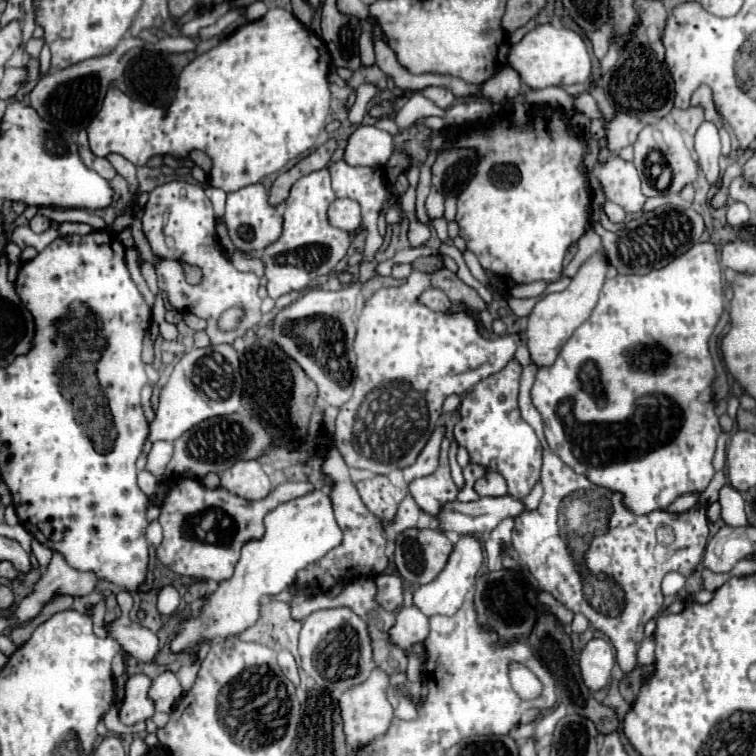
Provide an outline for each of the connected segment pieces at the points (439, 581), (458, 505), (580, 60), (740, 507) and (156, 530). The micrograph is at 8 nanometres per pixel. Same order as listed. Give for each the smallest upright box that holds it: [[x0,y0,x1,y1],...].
[[414,536,482,618],[438,494,526,534],[508,24,592,88],[720,488,748,526],[146,520,162,548]]

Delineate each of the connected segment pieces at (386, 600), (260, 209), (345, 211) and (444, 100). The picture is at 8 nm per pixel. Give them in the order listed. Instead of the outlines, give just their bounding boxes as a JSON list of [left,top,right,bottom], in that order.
[[376,576,402,610],[224,184,282,252],[328,198,362,232],[424,86,456,108]]

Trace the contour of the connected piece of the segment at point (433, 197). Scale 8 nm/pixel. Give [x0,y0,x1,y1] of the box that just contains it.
[426,190,444,220]

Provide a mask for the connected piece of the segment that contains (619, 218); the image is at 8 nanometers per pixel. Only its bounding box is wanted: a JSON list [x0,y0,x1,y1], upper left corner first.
[602,200,624,224]

